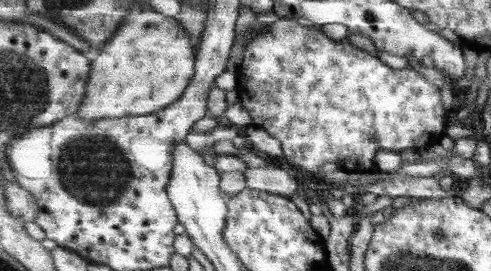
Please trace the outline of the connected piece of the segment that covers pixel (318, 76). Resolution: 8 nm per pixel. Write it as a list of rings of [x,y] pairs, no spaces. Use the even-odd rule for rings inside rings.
[[[282,18],[271,24],[269,32],[257,35],[248,45],[245,51],[243,64],[239,67],[240,86],[238,87],[240,102],[246,107],[253,117],[253,123],[267,131],[272,132],[277,139],[284,143],[286,159],[311,172],[320,172],[321,167],[326,163],[337,164],[341,169],[350,173],[363,174],[364,172],[378,172],[379,165],[377,164],[377,155],[379,151],[408,151],[416,152],[417,149],[441,143],[441,139],[448,133],[449,114],[450,111],[443,107],[443,95],[438,85],[428,79],[428,76],[423,75],[419,69],[412,66],[405,69],[397,69],[385,63],[381,57],[377,58],[369,52],[353,45],[348,38],[343,40],[331,39],[317,29],[311,29],[311,24],[301,25],[300,19]]]

